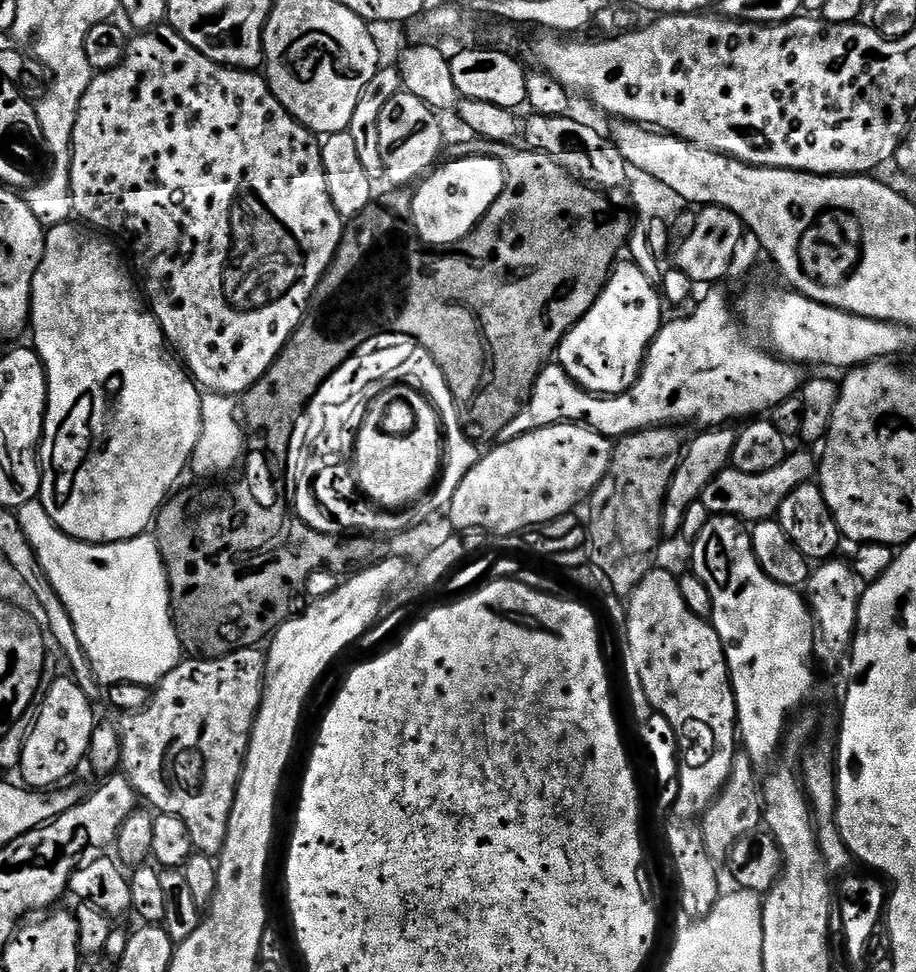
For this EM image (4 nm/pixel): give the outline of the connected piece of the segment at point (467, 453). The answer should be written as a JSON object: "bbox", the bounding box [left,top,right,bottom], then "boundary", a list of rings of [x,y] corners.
{"bbox":[390,346,482,530],"boundary":[[[419,346],[413,347],[413,349],[413,352],[396,369],[394,367],[391,369],[390,376],[397,385],[411,386],[416,391],[422,392],[434,406],[442,429],[442,463],[440,475],[427,495],[417,500],[405,511],[403,527],[408,530],[424,521],[427,514],[433,509],[439,508],[440,504],[449,504],[454,498],[454,490],[458,490],[458,482],[462,482],[462,478],[466,478],[466,474],[470,474],[470,470],[479,462],[482,455],[481,445],[468,437],[464,433],[464,427],[460,425],[460,415],[456,413],[456,403],[448,389],[446,374],[442,374],[442,370],[438,370],[438,362],[434,362],[434,358],[430,358],[426,349]]]}

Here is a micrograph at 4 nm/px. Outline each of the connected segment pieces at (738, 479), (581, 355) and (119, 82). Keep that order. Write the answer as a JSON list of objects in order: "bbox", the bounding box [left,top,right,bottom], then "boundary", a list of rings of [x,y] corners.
[{"bbox":[699,452,817,522],"boundary":[[[795,452],[785,456],[781,464],[774,466],[774,470],[758,474],[727,467],[709,482],[706,490],[702,490],[699,500],[704,503],[709,514],[734,516],[745,522],[771,520],[779,513],[782,502],[794,489],[800,484],[809,483],[817,475],[817,457],[812,457],[808,452]]]},{"bbox":[558,263,662,396],"boundary":[[[617,263],[606,286],[590,310],[564,336],[558,349],[558,363],[570,378],[588,392],[617,396],[636,381],[648,345],[660,333],[662,296],[657,285],[642,274],[638,265]]]},{"bbox":[70,26,346,398],"boundary":[[[171,26],[153,28],[131,37],[127,52],[116,68],[97,71],[93,75],[86,94],[82,94],[72,135],[70,187],[73,213],[77,217],[81,216],[79,219],[85,225],[109,237],[117,236],[112,238],[128,247],[132,255],[131,267],[138,273],[142,285],[142,295],[160,324],[171,351],[179,357],[183,367],[201,389],[220,392],[229,398],[243,397],[264,377],[266,370],[270,370],[274,358],[278,358],[304,317],[318,282],[332,265],[346,227],[345,217],[334,210],[334,202],[330,202],[330,190],[326,190],[321,141],[316,133],[297,122],[282,106],[282,102],[278,102],[267,79],[263,75],[256,75],[260,74],[242,68],[228,68],[225,64],[206,58],[206,54],[194,50],[194,46],[190,46],[190,42],[186,42],[186,38],[179,36]]]}]

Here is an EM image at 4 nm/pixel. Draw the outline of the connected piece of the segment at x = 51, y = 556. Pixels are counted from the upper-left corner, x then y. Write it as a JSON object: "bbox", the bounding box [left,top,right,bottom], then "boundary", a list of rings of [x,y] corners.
{"bbox":[18,499,182,686],"boundary":[[[39,499],[31,500],[26,506],[19,508],[18,515],[20,518],[20,529],[23,530],[24,537],[28,539],[28,544],[34,550],[41,570],[46,574],[50,586],[54,586],[58,598],[62,598],[62,606],[66,606],[66,610],[70,614],[70,622],[74,622],[72,634],[75,643],[78,645],[78,648],[84,651],[85,658],[92,663],[93,674],[104,683],[104,686],[121,684],[122,682],[138,682],[139,684],[155,686],[159,684],[162,678],[166,678],[166,674],[170,674],[170,670],[174,670],[178,667],[182,659],[182,649],[180,639],[176,633],[176,627],[172,625],[172,603],[170,602],[170,594],[168,593],[168,575],[164,572],[164,563],[162,562],[160,551],[156,545],[155,535],[145,534],[135,536],[129,540],[114,542],[113,544],[87,544],[86,542],[75,540],[67,536],[67,534],[52,521],[50,514],[46,514],[46,510],[40,504]]]}

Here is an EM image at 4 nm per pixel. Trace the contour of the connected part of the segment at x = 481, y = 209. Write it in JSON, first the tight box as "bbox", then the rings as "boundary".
{"bbox":[410,156,506,250],"boundary":[[[464,156],[449,164],[441,163],[419,181],[420,189],[412,200],[410,219],[424,244],[441,250],[449,248],[473,232],[490,206],[494,206],[504,189],[506,168],[492,156]]]}

